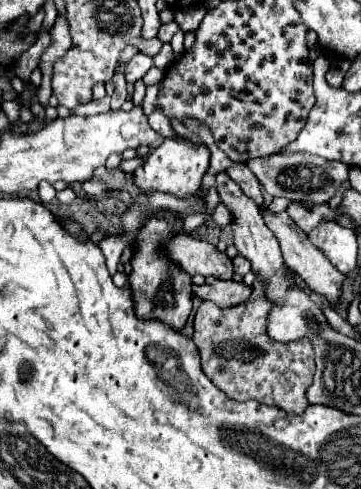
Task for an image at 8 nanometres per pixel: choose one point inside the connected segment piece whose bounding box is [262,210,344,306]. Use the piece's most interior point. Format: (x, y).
(301, 256)

